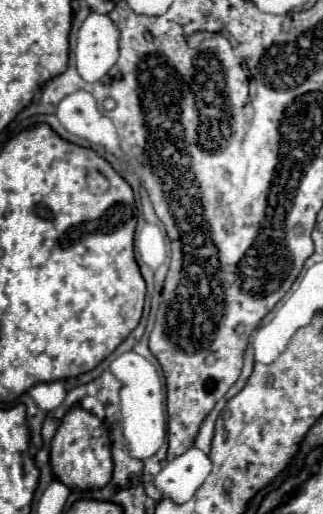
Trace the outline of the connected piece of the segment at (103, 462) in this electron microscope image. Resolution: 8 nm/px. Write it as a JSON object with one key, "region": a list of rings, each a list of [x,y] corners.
{"region":[[[73,406],[61,426],[57,428],[53,440],[51,440],[51,456],[49,464],[57,480],[61,480],[67,488],[75,490],[99,490],[103,488],[113,474],[113,462],[109,456],[109,432],[103,426],[103,422],[93,416],[91,412],[83,410],[81,406]]]}

